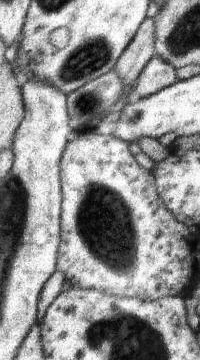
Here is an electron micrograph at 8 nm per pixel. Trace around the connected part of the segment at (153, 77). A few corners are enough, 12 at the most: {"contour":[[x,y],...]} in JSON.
{"contour":[[154,55],[140,73],[129,103],[170,87],[175,66]]}

